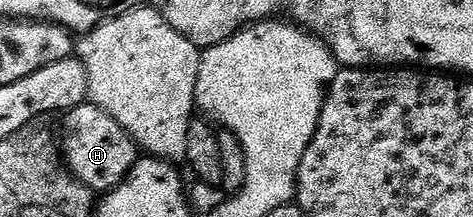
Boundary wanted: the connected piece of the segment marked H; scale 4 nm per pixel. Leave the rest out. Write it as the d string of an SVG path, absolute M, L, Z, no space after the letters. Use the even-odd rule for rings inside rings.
M77 106L62 118L65 119L61 122L61 130L59 129L59 149L69 173L94 192L114 190L139 160L137 143L98 106Z

